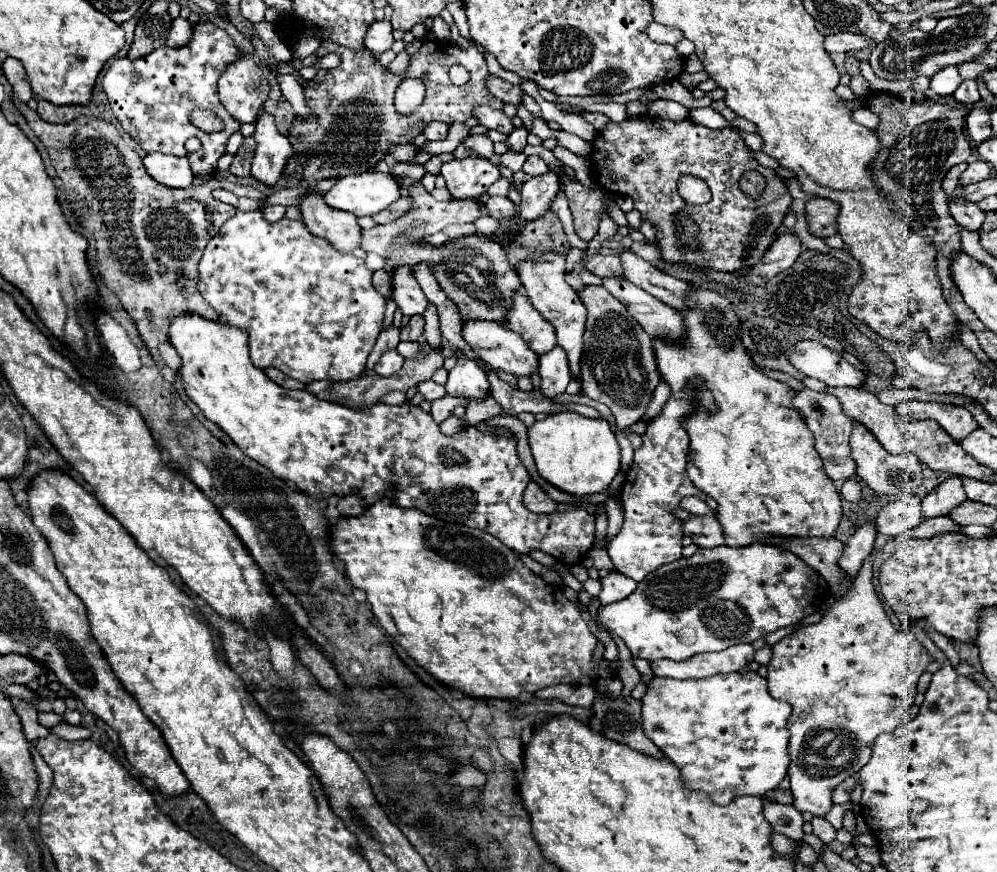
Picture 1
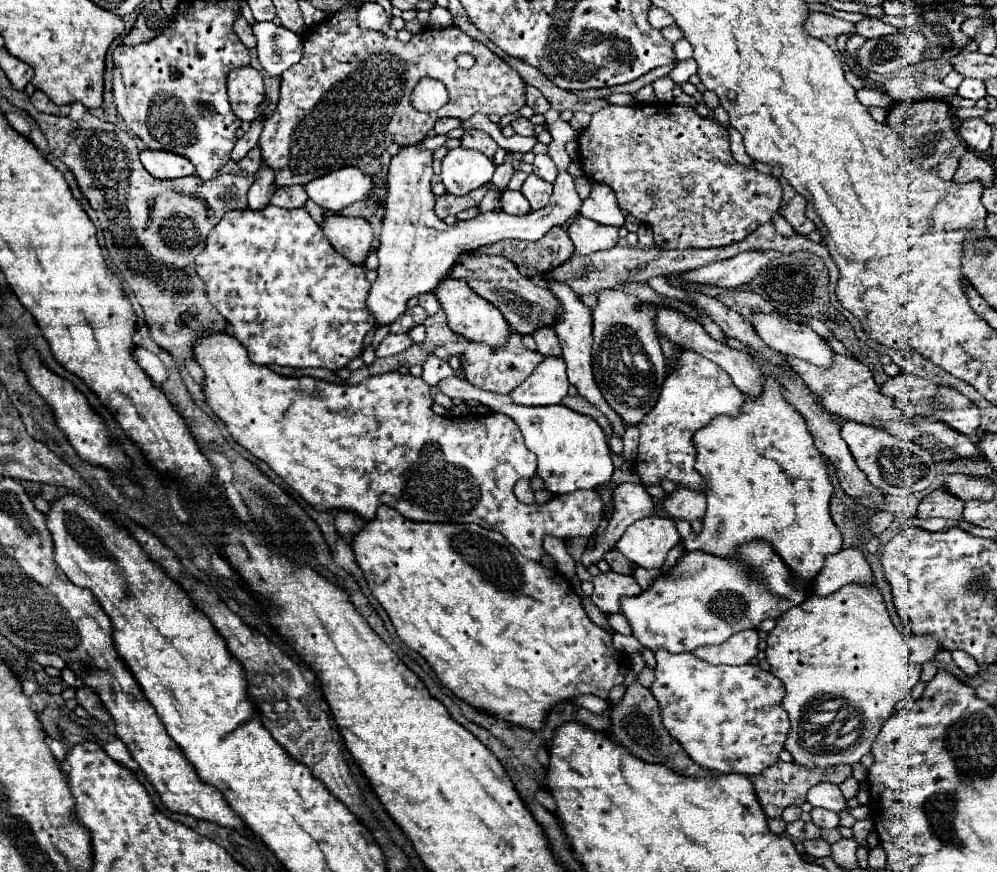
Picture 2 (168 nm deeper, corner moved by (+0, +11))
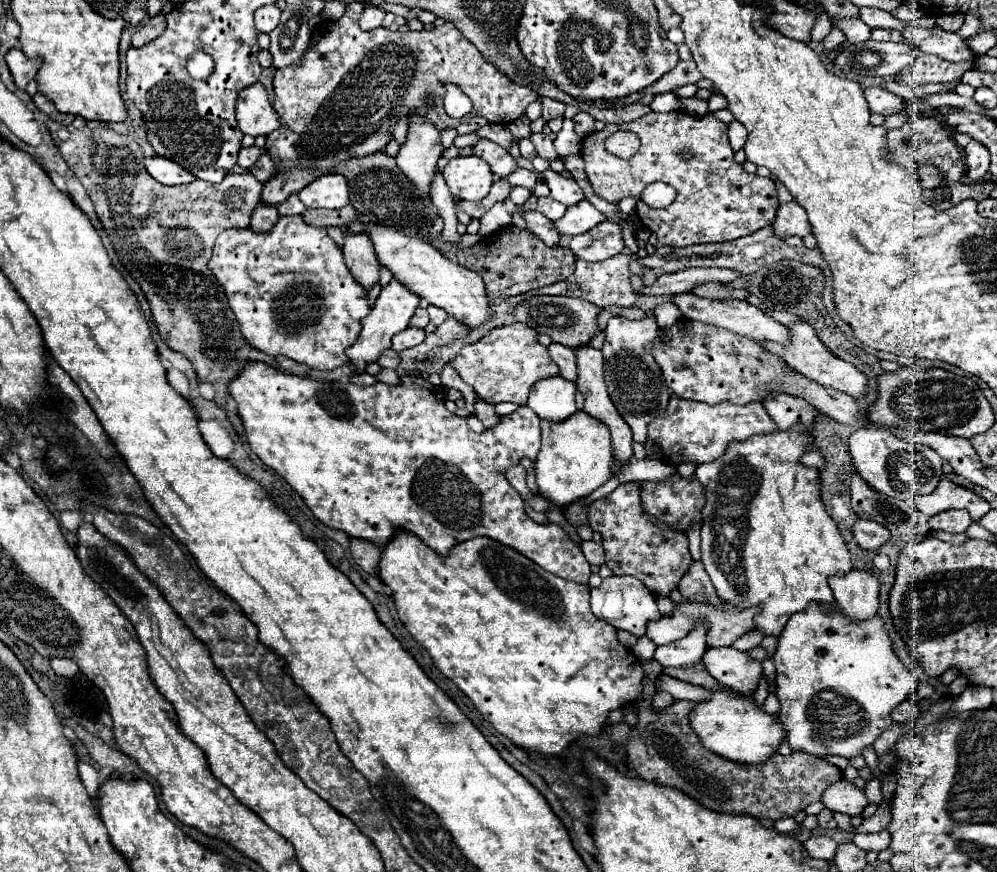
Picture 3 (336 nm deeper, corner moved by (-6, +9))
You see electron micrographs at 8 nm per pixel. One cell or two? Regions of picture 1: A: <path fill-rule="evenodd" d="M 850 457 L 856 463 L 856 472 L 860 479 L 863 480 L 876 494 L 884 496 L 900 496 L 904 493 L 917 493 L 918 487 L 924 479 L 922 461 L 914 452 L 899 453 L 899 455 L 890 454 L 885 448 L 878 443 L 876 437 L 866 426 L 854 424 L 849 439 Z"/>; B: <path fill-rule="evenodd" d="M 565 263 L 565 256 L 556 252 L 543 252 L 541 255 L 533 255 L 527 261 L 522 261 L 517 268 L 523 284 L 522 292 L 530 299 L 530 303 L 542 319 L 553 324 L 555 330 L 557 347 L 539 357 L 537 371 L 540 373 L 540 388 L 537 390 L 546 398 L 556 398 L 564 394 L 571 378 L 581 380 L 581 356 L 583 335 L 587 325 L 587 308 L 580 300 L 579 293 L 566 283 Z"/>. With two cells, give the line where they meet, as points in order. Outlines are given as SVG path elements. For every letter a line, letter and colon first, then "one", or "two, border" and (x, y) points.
A: one
B: two, border (557, 347), (565, 353), (571, 377)

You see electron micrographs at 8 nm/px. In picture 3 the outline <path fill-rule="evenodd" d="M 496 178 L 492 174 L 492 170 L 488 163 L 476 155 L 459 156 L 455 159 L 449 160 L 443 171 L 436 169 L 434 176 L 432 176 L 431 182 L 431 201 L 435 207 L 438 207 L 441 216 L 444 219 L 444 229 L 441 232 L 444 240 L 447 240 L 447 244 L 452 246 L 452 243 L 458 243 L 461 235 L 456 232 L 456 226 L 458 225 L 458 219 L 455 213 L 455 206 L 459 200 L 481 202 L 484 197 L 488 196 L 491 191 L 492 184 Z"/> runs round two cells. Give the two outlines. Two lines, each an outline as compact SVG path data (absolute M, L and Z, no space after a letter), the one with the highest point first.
M476 155L449 160L441 173L450 194L457 201L481 202L496 180L488 163Z
M436 169L434 176L432 176L431 182L431 201L435 207L438 207L441 216L444 219L444 229L441 232L444 240L447 240L447 244L452 246L452 243L458 243L461 235L456 232L456 226L458 225L458 219L455 213L455 206L457 200L452 197L448 186L444 182L443 175L441 171Z

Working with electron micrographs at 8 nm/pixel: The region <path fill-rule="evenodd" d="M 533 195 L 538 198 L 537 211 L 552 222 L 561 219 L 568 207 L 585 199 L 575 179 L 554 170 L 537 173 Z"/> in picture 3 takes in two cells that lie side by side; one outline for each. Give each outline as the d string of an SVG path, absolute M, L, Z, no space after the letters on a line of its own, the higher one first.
M554 170L537 173L534 190L535 197L549 197L559 201L565 207L573 207L575 203L585 199L583 190L572 177L566 177Z
M539 197L537 202L537 211L552 222L561 219L567 211L565 205L549 197Z

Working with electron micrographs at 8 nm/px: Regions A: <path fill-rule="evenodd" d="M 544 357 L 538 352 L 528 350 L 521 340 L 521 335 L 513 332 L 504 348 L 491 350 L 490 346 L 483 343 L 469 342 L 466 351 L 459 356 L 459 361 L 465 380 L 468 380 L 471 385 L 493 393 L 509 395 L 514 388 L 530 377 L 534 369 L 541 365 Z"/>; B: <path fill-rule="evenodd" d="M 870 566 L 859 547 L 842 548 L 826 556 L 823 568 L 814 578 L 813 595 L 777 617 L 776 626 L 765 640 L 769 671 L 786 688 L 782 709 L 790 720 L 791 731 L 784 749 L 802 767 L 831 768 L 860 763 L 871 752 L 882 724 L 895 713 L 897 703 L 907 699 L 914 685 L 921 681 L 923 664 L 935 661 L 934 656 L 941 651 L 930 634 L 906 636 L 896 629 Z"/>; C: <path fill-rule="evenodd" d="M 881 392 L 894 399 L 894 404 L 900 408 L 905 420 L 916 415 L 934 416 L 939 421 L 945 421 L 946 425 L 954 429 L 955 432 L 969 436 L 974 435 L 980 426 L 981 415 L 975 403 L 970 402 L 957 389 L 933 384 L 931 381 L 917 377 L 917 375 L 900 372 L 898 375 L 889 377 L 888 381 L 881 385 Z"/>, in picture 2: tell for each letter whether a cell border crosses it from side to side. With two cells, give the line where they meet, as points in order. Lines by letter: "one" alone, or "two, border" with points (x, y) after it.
A: one
B: two, border (874, 583), (854, 581), (844, 584), (826, 596), (813, 594)
C: one

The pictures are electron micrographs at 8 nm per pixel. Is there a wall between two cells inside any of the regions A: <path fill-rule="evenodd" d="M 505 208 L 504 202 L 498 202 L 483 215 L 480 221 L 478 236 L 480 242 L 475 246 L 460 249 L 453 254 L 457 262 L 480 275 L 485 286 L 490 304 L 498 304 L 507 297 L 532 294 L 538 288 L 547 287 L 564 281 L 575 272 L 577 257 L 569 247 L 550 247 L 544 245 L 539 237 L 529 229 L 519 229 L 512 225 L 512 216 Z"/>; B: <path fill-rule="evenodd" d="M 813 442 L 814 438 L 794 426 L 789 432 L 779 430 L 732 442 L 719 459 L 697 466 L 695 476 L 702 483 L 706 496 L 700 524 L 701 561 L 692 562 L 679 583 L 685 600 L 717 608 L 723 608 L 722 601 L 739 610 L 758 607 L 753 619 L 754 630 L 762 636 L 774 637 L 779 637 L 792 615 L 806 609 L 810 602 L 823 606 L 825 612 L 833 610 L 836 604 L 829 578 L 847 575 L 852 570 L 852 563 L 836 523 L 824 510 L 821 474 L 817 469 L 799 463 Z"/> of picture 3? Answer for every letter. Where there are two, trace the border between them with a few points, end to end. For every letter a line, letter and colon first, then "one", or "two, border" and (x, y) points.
A: two, border (510, 224), (497, 228), (482, 237)
B: two, border (701, 561), (715, 594), (721, 601)

